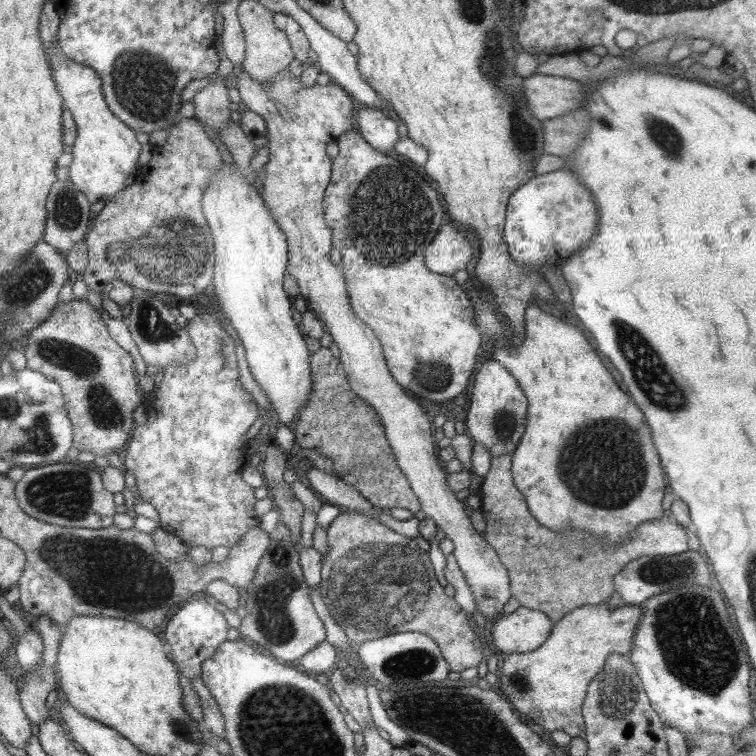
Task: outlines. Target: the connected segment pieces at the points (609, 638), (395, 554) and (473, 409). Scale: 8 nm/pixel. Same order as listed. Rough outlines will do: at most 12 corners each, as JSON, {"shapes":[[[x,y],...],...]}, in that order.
{"shapes":[[[640,605],[573,609],[495,687],[549,732],[584,732],[589,684],[629,656]],[[371,516],[327,526],[318,586],[353,645],[418,632],[485,662],[433,558]],[[495,359],[474,376],[465,433],[492,456],[512,454],[527,396]]]}

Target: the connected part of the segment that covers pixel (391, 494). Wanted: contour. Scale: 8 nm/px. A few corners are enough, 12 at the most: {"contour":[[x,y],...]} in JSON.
{"contour":[[328,348],[295,448],[321,448],[334,477],[376,510],[417,512],[379,415]]}

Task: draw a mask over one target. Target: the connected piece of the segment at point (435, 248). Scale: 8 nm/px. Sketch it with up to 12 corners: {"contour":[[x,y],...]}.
{"contour":[[443,222],[425,250],[425,266],[451,277],[465,269],[475,246]]}

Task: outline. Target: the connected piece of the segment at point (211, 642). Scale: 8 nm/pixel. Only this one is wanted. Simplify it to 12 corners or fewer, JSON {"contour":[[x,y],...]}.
{"contour":[[191,598],[165,628],[172,661],[184,678],[227,637],[208,599]]}

